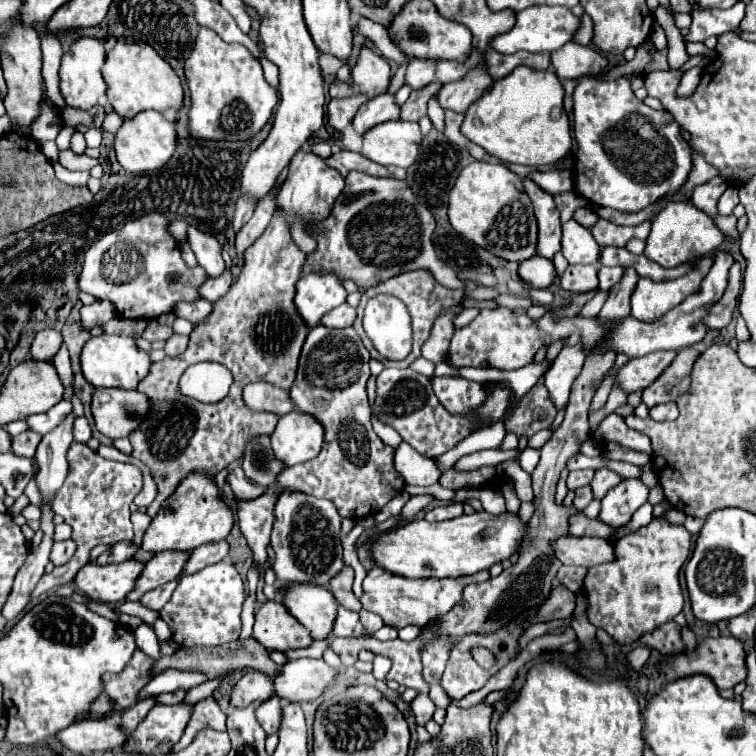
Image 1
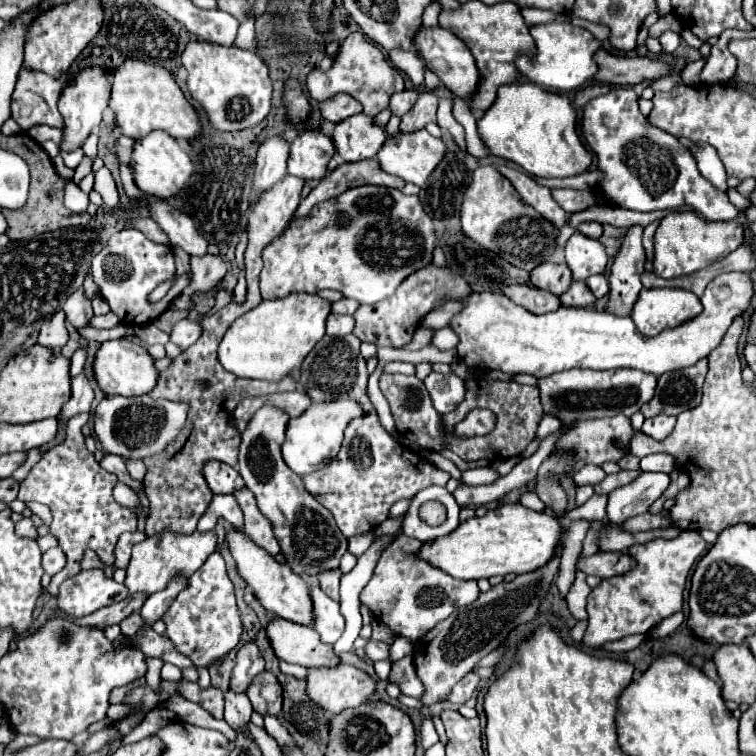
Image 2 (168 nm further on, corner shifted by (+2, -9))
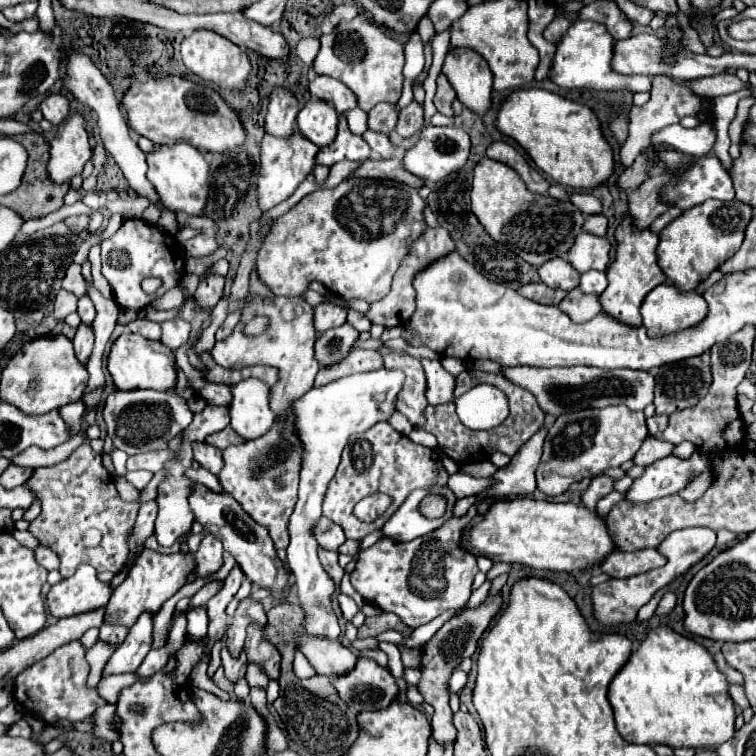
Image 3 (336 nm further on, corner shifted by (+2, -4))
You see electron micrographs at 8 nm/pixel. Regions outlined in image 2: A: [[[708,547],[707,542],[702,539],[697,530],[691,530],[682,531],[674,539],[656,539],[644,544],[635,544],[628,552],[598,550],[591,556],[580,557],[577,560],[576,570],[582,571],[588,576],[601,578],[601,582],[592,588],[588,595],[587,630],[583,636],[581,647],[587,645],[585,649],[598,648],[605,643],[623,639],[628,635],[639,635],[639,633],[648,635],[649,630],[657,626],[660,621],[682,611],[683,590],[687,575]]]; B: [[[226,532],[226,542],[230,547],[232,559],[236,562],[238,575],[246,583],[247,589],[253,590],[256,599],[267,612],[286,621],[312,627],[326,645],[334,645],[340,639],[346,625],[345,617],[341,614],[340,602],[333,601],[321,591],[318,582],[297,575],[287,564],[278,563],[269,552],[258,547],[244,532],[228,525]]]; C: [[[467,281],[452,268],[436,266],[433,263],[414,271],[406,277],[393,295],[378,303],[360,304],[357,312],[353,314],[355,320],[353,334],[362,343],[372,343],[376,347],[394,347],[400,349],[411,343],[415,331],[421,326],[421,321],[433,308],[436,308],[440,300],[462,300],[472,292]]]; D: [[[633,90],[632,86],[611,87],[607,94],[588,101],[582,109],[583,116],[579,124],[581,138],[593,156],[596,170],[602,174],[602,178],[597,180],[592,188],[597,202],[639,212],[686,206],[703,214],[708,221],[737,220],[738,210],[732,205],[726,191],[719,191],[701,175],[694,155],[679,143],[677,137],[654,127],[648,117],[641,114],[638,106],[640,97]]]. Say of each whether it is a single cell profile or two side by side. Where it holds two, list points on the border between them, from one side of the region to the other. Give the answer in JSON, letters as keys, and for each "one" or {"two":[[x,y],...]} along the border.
{"A":{"two":[[627,553],[632,557],[635,565],[626,573],[601,579]]},"B":{"two":[[310,581],[309,596],[312,599],[312,626]]},"C":"one","D":"one"}

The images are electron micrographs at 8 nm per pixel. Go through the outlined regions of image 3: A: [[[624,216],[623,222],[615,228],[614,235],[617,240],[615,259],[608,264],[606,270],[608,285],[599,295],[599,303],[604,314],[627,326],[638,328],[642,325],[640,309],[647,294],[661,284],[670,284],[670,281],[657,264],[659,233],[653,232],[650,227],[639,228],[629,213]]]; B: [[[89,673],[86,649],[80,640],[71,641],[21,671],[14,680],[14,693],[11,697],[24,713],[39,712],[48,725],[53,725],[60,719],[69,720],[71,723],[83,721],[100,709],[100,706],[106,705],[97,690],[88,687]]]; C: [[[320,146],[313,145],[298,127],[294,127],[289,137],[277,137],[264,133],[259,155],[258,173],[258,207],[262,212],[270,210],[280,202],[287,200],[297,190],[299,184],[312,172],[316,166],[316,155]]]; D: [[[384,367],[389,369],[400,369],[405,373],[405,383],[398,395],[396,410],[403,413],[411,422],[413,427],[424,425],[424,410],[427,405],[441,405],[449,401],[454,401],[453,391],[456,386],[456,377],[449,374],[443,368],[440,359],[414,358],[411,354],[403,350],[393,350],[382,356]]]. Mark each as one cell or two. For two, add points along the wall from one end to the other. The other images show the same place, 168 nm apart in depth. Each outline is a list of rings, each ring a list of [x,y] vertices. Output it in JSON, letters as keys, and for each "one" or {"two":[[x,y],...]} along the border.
{"A":"one","B":"one","C":"one","D":{"two":[[421,359],[425,379],[424,395],[428,404]]}}

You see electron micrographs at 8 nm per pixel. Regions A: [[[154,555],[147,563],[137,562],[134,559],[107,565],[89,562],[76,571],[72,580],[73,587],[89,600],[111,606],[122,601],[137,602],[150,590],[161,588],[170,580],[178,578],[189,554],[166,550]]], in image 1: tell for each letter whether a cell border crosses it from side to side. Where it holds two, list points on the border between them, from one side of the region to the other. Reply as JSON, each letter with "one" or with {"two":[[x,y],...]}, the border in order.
{"A":{"two":[[144,563],[131,589],[126,594],[126,600]]}}

